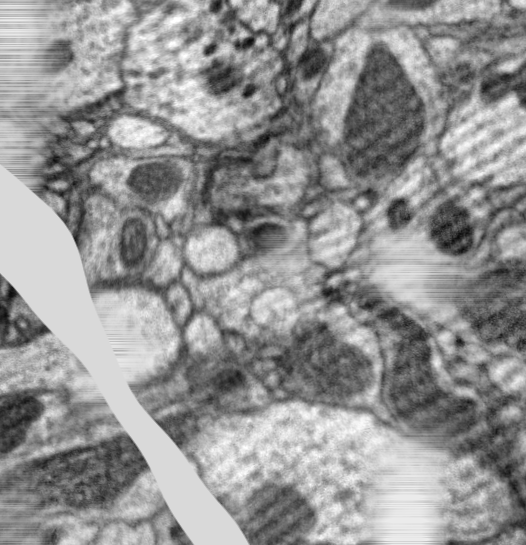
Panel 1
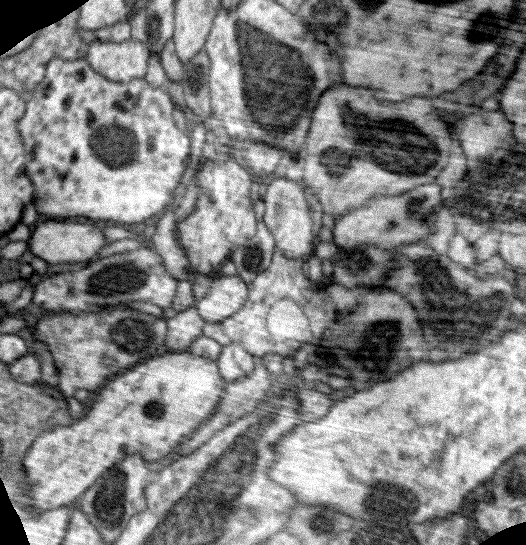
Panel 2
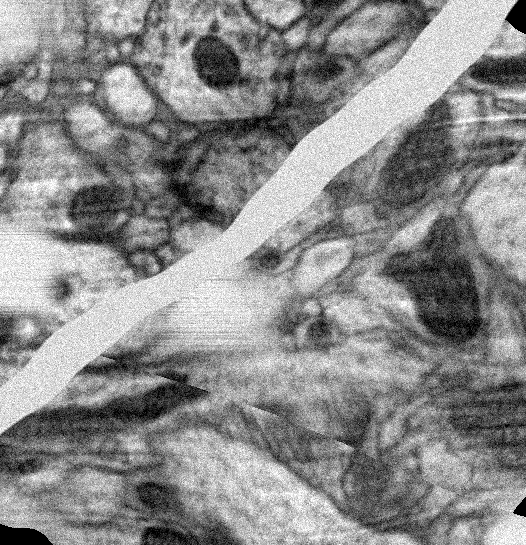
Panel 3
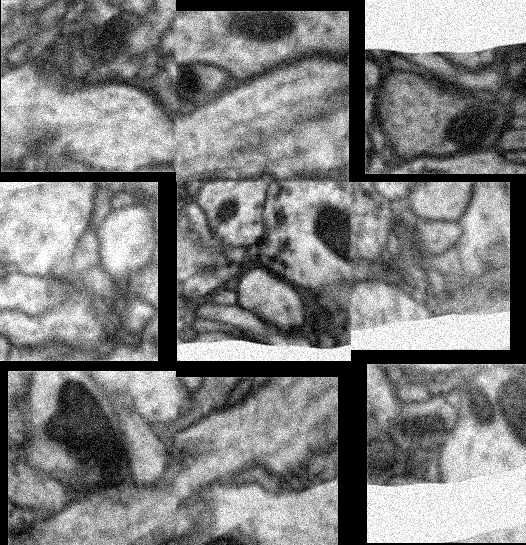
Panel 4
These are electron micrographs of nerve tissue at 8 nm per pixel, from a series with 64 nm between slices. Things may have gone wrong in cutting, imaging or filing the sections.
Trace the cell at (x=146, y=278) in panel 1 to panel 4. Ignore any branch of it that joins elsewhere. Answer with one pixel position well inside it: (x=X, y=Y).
(x=517, y=139)

